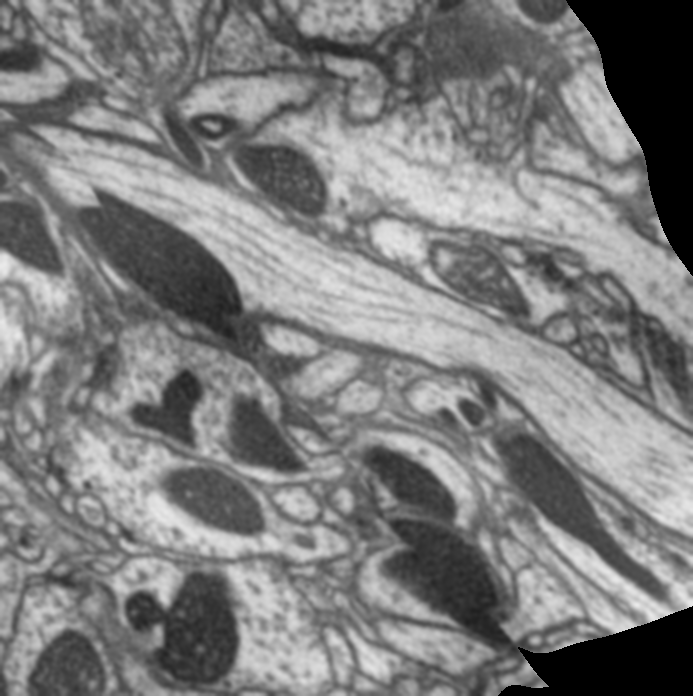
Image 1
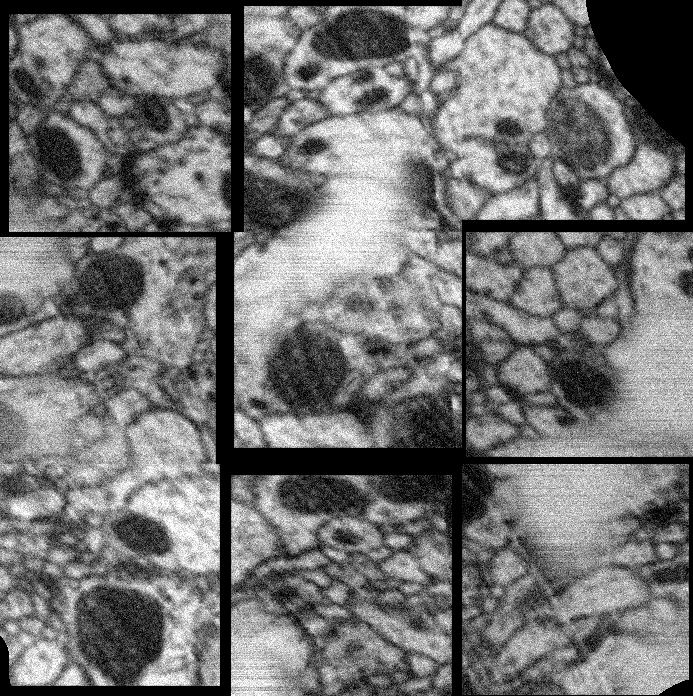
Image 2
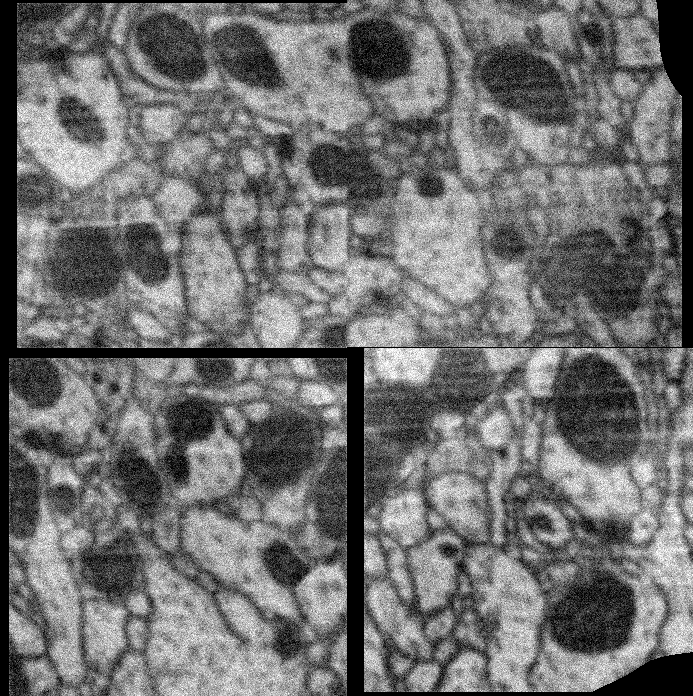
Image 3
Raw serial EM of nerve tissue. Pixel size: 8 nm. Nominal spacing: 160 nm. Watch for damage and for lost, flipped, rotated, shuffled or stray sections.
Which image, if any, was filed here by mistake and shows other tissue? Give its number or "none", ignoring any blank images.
1

